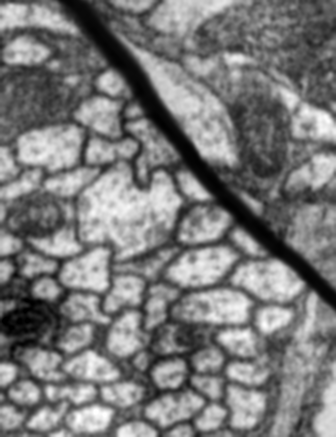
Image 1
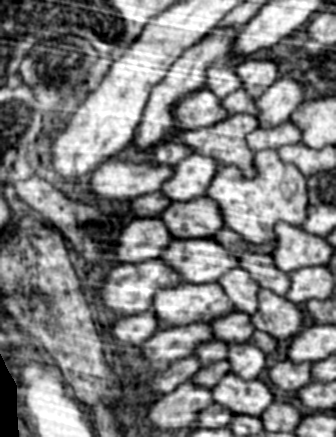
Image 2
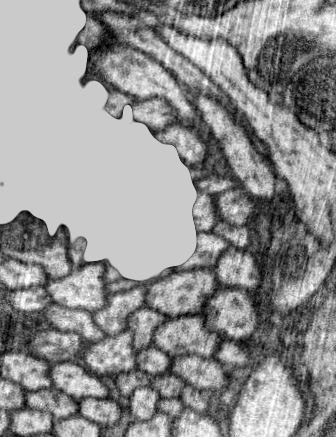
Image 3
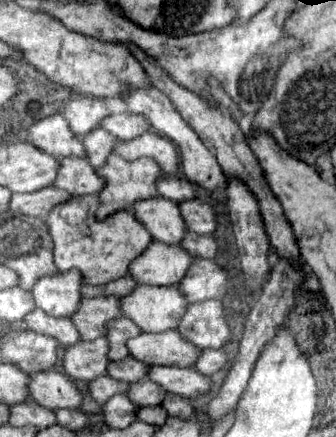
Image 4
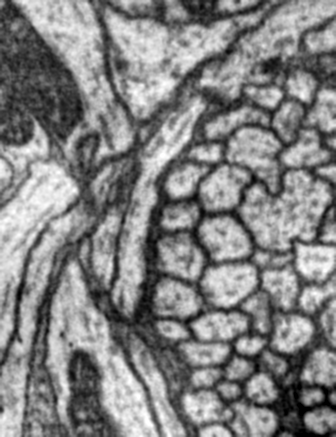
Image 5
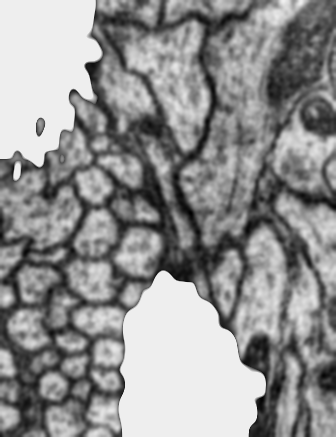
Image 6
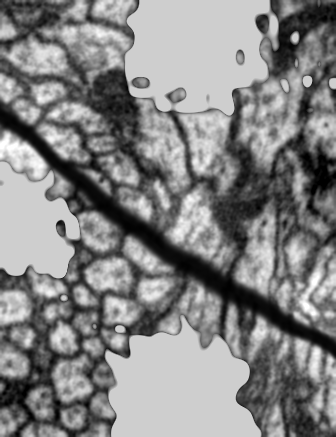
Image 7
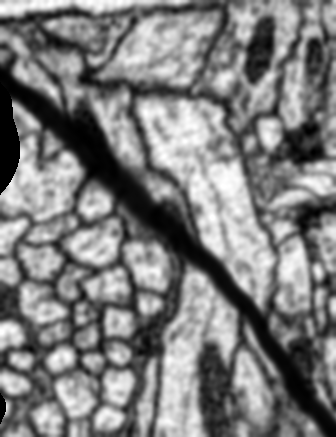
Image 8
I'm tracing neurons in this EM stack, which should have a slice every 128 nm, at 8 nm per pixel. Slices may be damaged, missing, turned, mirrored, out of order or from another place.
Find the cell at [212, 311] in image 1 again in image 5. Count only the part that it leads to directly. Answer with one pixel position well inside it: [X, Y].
[228, 324]

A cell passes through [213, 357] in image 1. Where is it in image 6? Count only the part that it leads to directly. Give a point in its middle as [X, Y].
[73, 366]

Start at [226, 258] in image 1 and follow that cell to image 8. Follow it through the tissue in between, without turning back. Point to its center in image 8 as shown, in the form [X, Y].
[98, 244]

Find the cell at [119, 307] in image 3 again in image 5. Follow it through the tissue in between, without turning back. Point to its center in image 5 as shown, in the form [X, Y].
[283, 286]

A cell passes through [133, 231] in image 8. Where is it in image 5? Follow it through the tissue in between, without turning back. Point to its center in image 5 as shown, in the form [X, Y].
[179, 257]

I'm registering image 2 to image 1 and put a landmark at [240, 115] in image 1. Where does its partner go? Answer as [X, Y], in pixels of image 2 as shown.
[82, 92]

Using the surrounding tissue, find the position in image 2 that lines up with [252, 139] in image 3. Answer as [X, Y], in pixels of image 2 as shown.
[150, 108]

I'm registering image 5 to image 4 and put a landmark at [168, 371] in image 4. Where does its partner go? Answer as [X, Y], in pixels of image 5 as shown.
[194, 344]

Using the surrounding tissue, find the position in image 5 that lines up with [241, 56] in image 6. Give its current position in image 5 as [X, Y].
[88, 60]

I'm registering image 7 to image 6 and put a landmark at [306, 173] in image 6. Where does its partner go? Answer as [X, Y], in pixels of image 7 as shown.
[328, 179]

